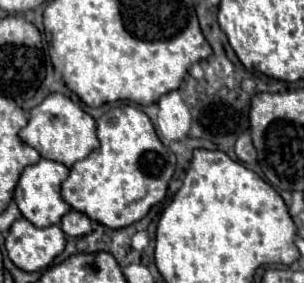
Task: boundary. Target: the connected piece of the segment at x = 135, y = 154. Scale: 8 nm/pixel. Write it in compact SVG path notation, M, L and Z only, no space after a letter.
M131 105L113 107L107 113L103 113L97 119L97 139L99 139L99 147L93 149L85 159L77 161L71 167L69 177L61 185L61 195L63 195L65 203L71 205L71 209L91 217L93 221L97 221L101 225L107 225L113 229L127 227L127 225L143 219L153 205L163 201L169 179L175 171L175 155L171 153L171 149L167 149L159 141L149 117L141 109L131 107Z

